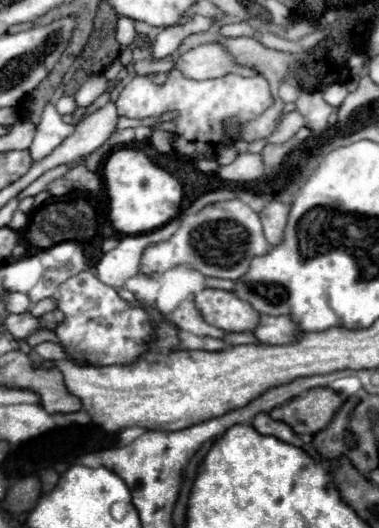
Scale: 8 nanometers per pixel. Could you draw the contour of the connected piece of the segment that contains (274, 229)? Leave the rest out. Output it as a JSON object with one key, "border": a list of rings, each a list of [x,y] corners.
{"border":[[[270,201],[260,211],[260,219],[264,217],[264,237],[270,245],[278,245],[282,241],[288,213],[290,213],[290,207],[280,201]]]}

